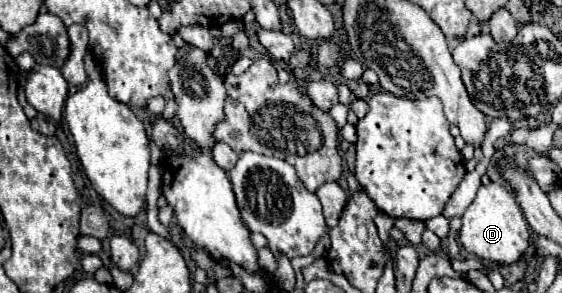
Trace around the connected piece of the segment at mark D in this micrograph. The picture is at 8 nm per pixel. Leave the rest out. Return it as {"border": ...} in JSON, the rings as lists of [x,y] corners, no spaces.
{"border":[[[497,183],[481,185],[477,191],[477,197],[465,209],[461,221],[463,221],[463,227],[459,231],[459,243],[467,253],[475,255],[481,261],[515,263],[529,247],[531,231],[525,221],[525,215],[519,203],[515,201],[513,193],[507,191],[503,185],[497,185]]]}

